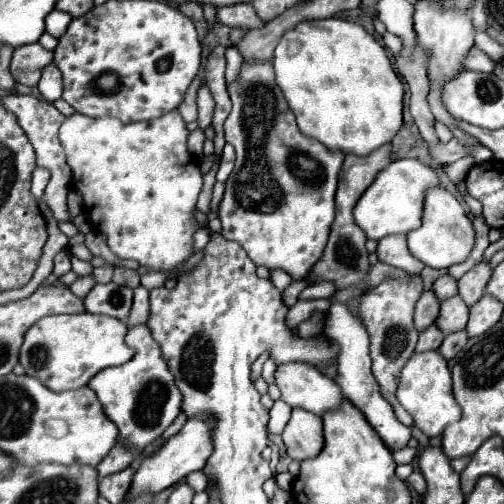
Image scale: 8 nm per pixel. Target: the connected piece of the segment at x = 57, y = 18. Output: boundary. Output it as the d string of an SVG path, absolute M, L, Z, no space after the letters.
M52 10L48 16L46 16L46 32L60 38L64 36L64 32L68 30L68 24L72 22L72 16L68 12L62 12L62 10Z

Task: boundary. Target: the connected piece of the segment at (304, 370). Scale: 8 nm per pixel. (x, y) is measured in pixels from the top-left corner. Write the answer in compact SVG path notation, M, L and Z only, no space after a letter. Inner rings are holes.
M306 362L278 366L276 384L288 406L304 408L316 416L324 416L344 402L340 386Z

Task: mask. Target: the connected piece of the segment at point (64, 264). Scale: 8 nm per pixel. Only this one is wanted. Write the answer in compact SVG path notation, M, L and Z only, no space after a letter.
M62 250L62 252L58 252L56 258L54 258L54 274L60 278L60 276L64 276L68 270L70 270L70 252L68 252L68 250Z

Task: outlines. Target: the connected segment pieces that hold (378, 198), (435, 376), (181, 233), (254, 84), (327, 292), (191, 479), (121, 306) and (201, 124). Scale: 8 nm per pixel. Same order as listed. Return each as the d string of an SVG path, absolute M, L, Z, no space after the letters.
M400 158L390 162L382 172L378 172L376 180L362 194L354 208L356 224L366 232L370 240L380 240L390 234L408 234L410 230L420 226L424 196L428 188L436 188L440 184L436 172L422 164L416 158Z
M434 350L414 354L400 374L398 384L398 402L406 408L406 412L414 418L414 426L422 430L428 438L442 436L444 428L456 420L460 420L460 406L452 396L452 374L448 362Z
M172 110L156 120L124 124L116 118L90 118L74 112L60 128L60 142L66 150L66 162L72 170L74 188L80 190L84 206L90 206L88 218L100 230L110 250L118 258L136 260L152 270L172 270L192 254L192 234L198 230L194 220L196 200L202 188L200 168L190 168L186 150L186 124L178 110Z
M270 60L242 62L238 80L228 84L228 94L232 100L232 110L224 122L224 132L226 142L236 150L236 166L226 180L224 198L218 210L218 216L222 220L222 236L238 242L254 264L262 264L268 270L282 268L294 280L304 280L312 264L322 256L328 240L330 224L334 220L336 180L344 154L330 152L298 130L294 116L288 116L290 108L274 80L274 68Z
M320 282L314 286L306 286L302 290L302 294L298 296L298 300L312 300L312 298L330 298L336 292L336 288L332 286L332 282Z
M198 470L198 472L190 472L188 476L186 476L186 482L196 490L196 492L200 492L200 490L204 490L206 488L206 478L204 478L204 474Z
M114 282L96 284L84 298L86 312L106 314L114 318L126 318L130 312L130 306L132 306L132 290L120 288Z
M202 86L198 90L198 128L200 130L206 130L210 126L212 110L214 110L214 100L212 100L208 88Z

